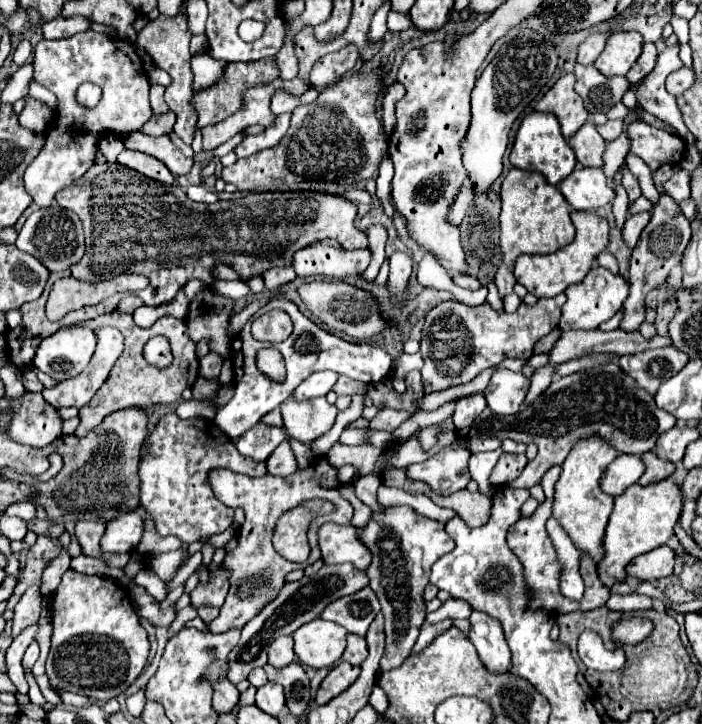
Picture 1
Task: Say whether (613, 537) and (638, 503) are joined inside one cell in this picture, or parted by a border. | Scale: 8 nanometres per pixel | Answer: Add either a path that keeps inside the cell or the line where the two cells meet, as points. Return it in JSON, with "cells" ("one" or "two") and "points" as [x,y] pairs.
{"cells":"one","points":[[623,516]]}

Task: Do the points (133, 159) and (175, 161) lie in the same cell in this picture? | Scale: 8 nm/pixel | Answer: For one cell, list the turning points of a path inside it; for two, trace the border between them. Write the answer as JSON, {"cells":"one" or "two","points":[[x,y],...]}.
{"cells":"two","points":[[125,149],[141,151],[146,153],[146,155],[159,159],[177,178]]}

